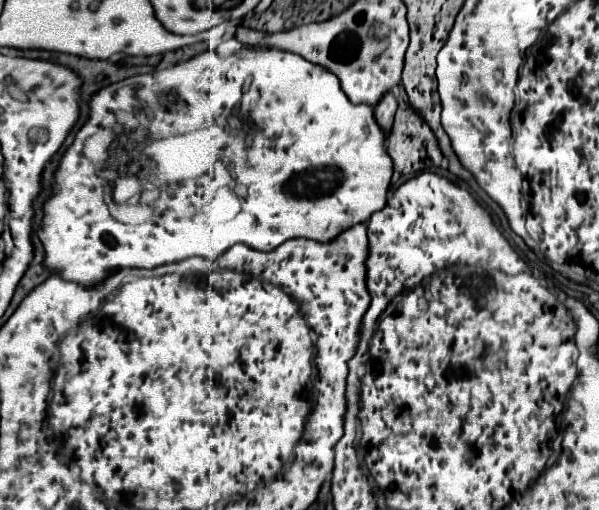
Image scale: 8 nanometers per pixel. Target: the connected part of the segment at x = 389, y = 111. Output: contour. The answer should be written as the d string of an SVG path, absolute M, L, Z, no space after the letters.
M390 92L390 96L384 96L384 98L382 98L382 104L378 104L378 106L374 108L374 118L376 118L376 122L380 124L380 128L382 128L386 134L390 134L390 130L392 130L396 106L398 106L398 104L396 104L396 98L394 98L392 92Z

